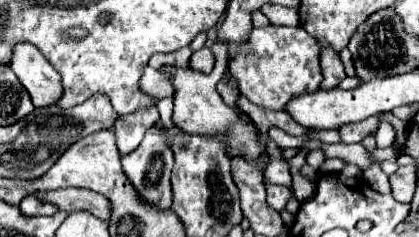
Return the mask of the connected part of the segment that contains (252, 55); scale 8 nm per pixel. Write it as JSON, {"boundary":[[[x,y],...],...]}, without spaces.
{"boundary":[[[254,27],[250,33],[250,47],[234,57],[230,71],[238,79],[240,93],[254,105],[264,109],[284,109],[290,99],[320,89],[320,45],[312,35],[306,33],[304,27]]]}

